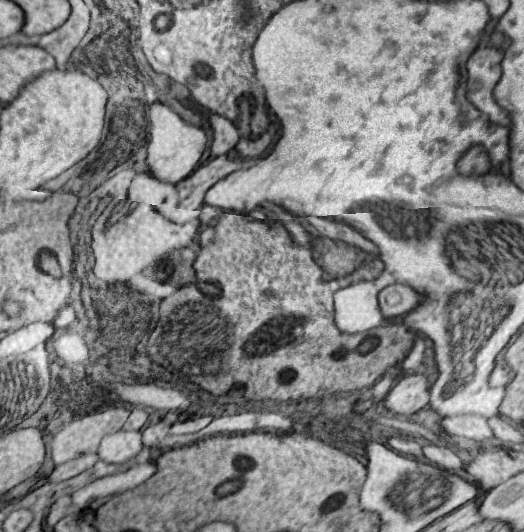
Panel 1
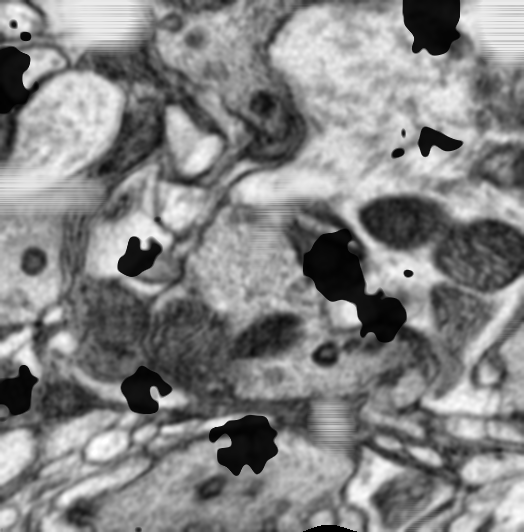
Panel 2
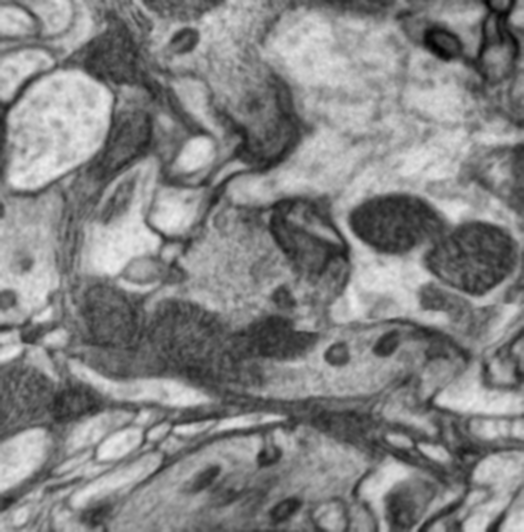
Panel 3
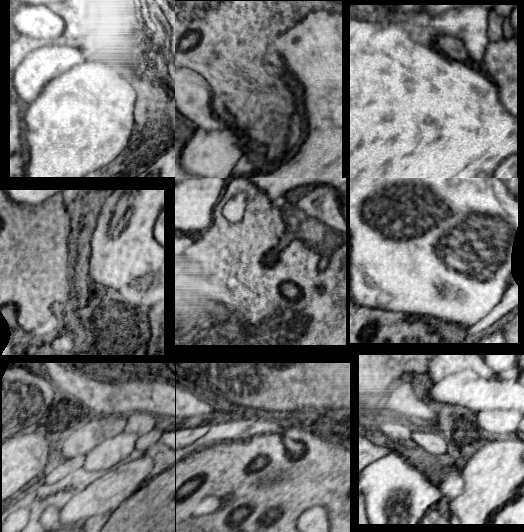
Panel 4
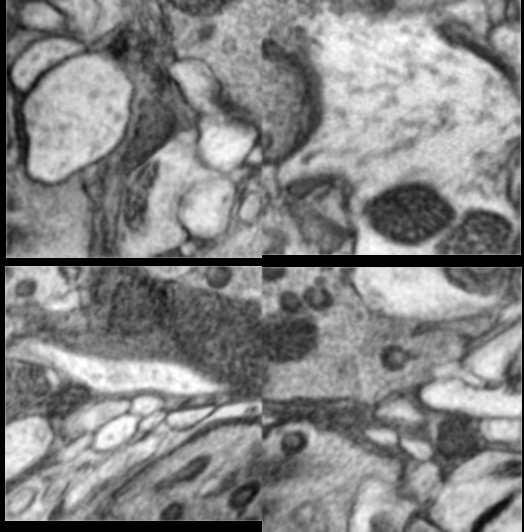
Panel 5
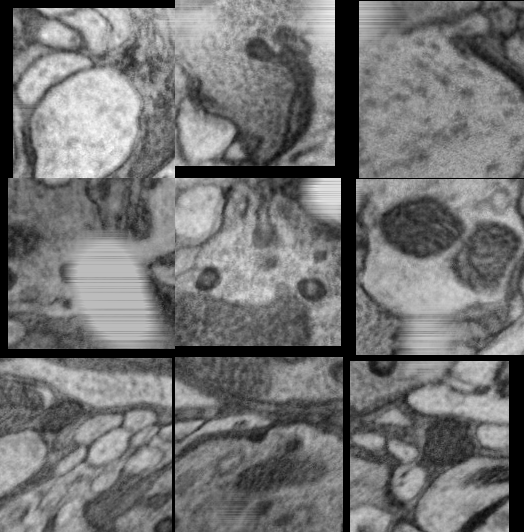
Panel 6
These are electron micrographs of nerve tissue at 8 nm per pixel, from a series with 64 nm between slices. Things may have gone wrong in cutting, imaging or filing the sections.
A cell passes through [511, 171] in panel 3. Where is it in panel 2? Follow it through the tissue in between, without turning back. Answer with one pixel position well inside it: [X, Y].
[503, 168]

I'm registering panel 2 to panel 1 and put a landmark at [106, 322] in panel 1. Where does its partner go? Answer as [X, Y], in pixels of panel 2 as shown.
[93, 322]

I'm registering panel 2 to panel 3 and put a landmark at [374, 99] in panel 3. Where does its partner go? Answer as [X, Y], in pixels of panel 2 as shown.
[386, 98]

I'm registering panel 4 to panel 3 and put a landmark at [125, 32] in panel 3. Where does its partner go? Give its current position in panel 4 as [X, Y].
[146, 30]

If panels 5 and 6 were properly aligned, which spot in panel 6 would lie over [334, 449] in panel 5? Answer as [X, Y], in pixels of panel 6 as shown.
[330, 451]

